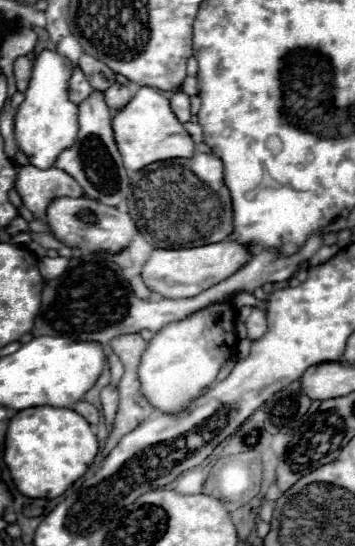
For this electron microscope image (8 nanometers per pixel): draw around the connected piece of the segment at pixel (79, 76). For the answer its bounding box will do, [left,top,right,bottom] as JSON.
[69,66,91,104]

